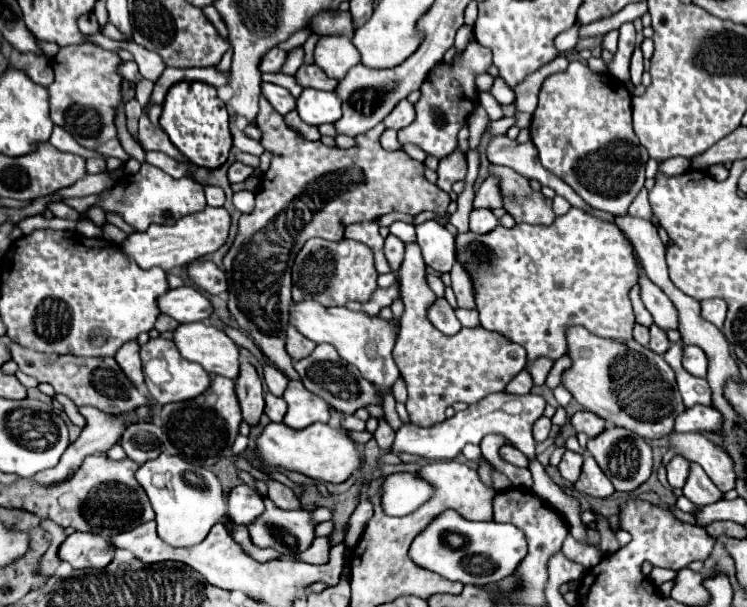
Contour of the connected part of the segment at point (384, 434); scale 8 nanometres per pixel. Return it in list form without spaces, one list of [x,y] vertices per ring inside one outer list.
[[[379,418],[379,428],[377,428],[377,432],[375,432],[373,436],[375,436],[375,440],[377,440],[379,448],[387,450],[387,448],[391,446],[393,438],[395,438],[395,430],[389,426],[387,418]]]

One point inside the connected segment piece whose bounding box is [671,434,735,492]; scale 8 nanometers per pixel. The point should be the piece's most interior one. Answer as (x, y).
(696, 447)

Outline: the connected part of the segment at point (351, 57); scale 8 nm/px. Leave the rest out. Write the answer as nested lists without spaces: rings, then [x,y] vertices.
[[[321,36],[313,52],[315,64],[335,80],[347,76],[351,66],[359,64],[359,52],[355,50],[349,36]]]

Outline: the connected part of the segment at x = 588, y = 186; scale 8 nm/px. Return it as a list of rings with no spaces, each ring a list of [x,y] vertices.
[[[571,62],[567,70],[549,76],[541,86],[539,104],[531,120],[531,142],[539,150],[541,164],[567,182],[593,208],[623,216],[643,188],[649,154],[639,144],[631,126],[631,96],[625,84],[611,78],[611,74],[595,74],[581,62]]]

